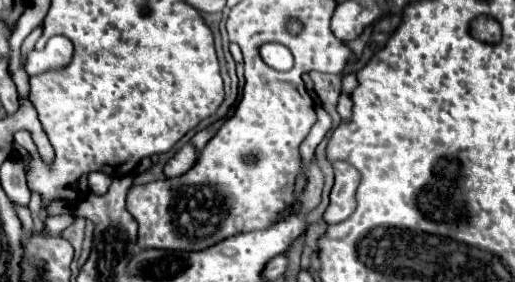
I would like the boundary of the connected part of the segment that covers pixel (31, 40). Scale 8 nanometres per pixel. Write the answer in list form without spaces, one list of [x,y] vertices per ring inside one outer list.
[[[43,23],[39,25],[39,27],[35,27],[35,31],[31,31],[31,35],[25,39],[25,43],[23,43],[23,49],[21,49],[21,53],[23,53],[23,59],[27,57],[27,51],[31,51],[33,47],[35,47],[35,43],[39,41],[39,37],[41,37],[41,33],[43,33]]]

